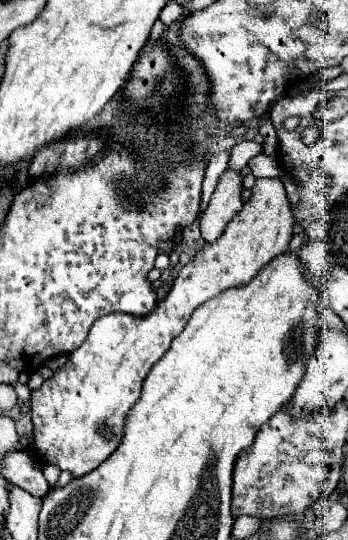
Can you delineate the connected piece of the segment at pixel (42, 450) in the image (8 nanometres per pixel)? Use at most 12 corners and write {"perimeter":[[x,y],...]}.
{"perimeter":[[279,178],[147,316],[91,326],[31,394],[35,456],[89,474],[191,314],[287,252]]}

